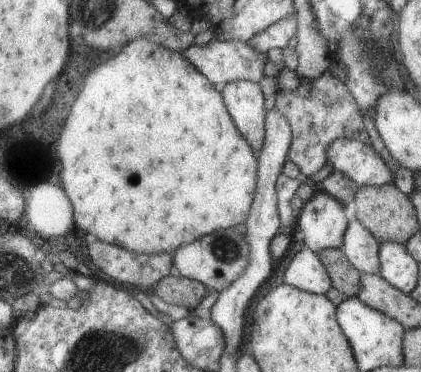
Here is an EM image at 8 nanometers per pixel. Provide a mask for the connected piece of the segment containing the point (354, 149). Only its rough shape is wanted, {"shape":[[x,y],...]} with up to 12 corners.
{"shape":[[337,138],[329,165],[361,186],[393,183],[371,144]]}

